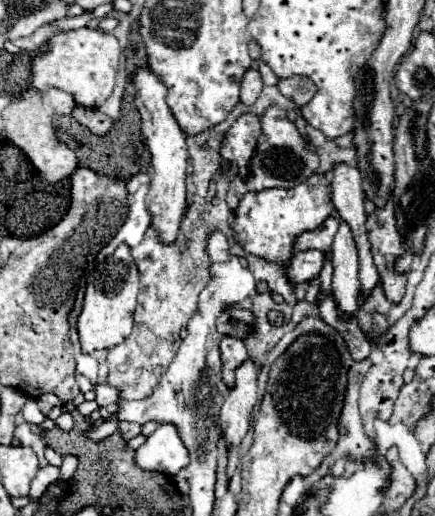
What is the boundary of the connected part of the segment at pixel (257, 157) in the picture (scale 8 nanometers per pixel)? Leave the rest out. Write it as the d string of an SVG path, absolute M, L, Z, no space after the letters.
M270 106L262 114L260 122L262 122L262 136L258 140L258 148L256 148L256 154L252 158L252 174L246 180L240 180L236 176L230 182L226 202L228 202L232 212L236 212L238 202L242 200L244 194L258 192L258 190L264 190L264 188L274 188L274 186L278 186L278 188L294 188L294 186L302 184L304 180L308 180L316 172L316 168L320 164L320 156L318 156L316 148L310 144L308 138L304 138L298 132L294 122L288 120L286 110L282 110L280 106Z

